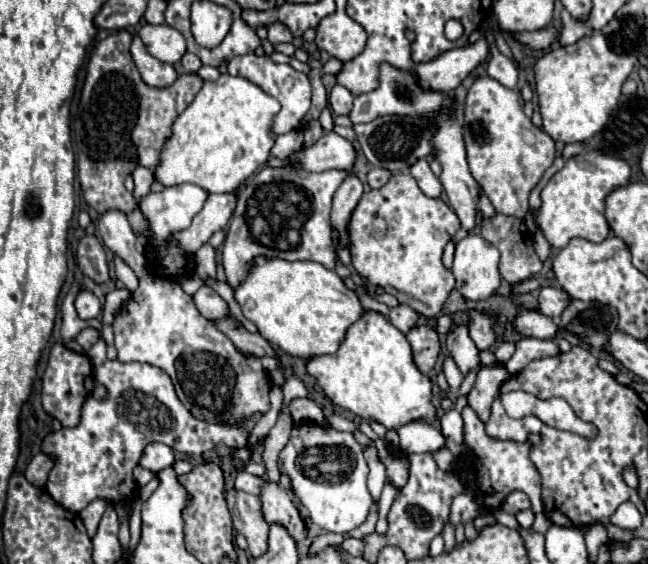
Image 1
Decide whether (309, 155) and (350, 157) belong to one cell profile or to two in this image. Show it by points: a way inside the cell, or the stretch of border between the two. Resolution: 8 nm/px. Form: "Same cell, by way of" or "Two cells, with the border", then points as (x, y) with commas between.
Same cell, by way of (330, 147)

